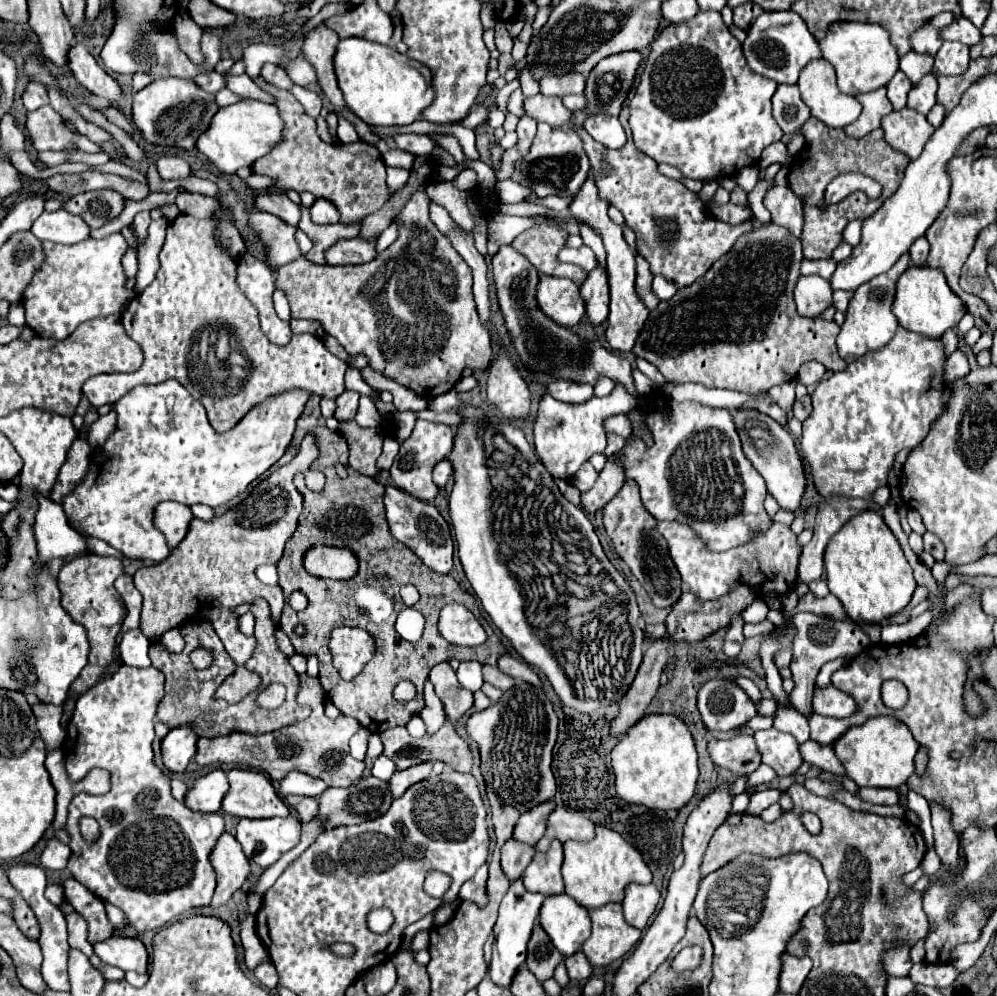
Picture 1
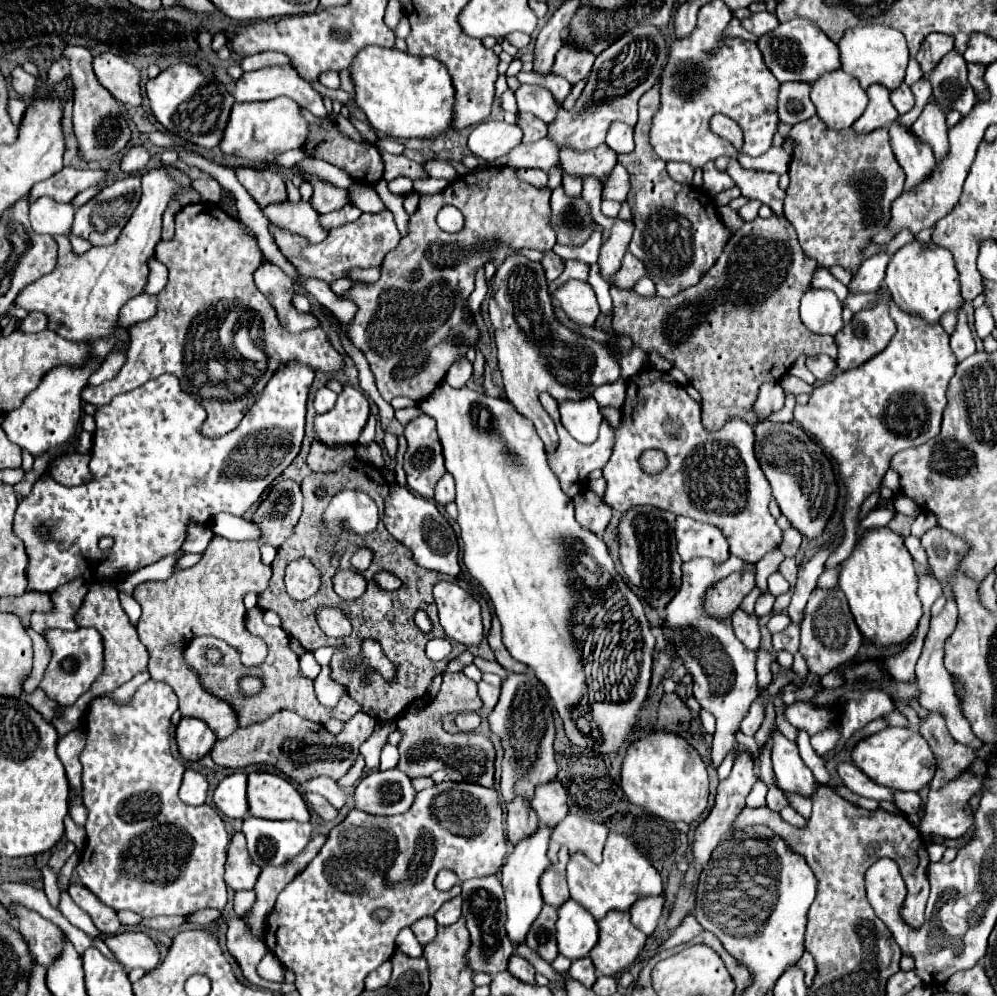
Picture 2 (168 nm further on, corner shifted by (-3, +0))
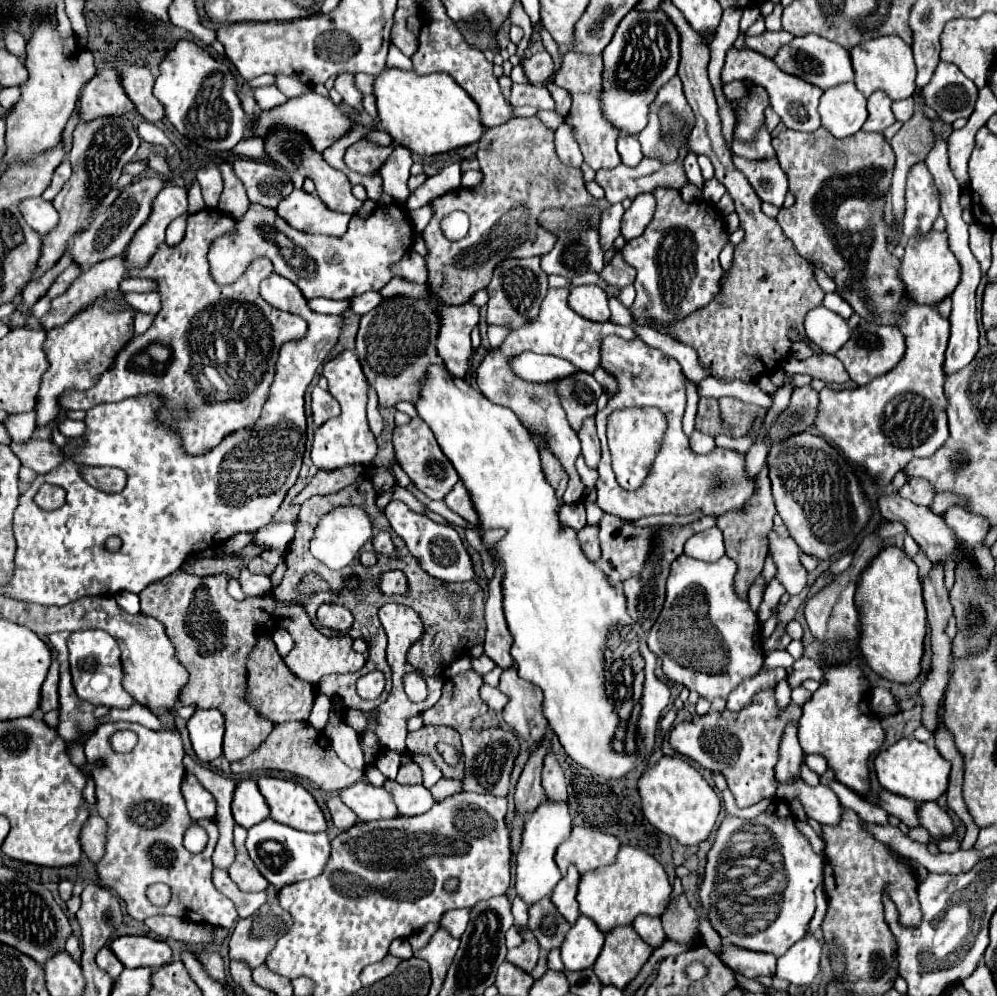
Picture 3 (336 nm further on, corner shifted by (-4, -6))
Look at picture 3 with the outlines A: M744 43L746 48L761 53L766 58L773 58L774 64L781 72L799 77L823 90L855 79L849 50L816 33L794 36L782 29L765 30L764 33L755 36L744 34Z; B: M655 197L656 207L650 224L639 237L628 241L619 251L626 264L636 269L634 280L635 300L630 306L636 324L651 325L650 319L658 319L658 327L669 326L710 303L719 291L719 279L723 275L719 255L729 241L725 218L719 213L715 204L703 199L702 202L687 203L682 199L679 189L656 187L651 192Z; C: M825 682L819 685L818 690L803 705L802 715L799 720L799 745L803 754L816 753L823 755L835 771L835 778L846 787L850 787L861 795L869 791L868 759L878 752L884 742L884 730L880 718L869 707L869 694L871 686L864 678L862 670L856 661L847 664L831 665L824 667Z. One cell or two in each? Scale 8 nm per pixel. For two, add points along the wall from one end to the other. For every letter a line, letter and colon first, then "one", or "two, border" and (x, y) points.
A: two, border (795, 36), (787, 43), (782, 44), (777, 49), (773, 58)
B: one
C: one

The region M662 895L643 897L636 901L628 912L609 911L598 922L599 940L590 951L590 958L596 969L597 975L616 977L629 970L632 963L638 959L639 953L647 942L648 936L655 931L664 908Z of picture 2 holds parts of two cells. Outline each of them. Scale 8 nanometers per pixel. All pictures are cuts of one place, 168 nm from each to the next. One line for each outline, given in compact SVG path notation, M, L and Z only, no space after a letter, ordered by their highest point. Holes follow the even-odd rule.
M662 895L643 897L629 909L630 920L645 935L651 936L659 923L664 908Z
M609 911L598 922L599 940L590 951L597 975L616 977L638 959L648 935L634 927L629 912Z

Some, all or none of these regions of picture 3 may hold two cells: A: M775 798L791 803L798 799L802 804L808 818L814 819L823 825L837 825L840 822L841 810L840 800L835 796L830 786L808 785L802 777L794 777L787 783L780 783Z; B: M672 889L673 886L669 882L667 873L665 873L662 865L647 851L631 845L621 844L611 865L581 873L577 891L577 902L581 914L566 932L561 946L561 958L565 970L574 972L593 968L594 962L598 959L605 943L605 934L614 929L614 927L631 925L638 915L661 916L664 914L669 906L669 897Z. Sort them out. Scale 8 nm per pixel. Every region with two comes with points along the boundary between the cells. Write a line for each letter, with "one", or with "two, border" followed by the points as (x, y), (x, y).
A: one
B: two, border (580, 914), (588, 917), (604, 934)

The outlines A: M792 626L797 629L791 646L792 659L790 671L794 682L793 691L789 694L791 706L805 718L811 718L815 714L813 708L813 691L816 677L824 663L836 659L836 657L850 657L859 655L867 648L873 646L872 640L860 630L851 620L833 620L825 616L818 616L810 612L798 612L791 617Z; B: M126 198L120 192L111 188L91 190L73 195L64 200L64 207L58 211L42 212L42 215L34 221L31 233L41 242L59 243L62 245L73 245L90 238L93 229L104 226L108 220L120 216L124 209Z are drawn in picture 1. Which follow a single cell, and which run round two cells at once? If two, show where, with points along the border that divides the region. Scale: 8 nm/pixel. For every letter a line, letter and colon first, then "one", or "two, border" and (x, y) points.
A: one
B: two, border (63, 208), (73, 214), (77, 214), (92, 229)

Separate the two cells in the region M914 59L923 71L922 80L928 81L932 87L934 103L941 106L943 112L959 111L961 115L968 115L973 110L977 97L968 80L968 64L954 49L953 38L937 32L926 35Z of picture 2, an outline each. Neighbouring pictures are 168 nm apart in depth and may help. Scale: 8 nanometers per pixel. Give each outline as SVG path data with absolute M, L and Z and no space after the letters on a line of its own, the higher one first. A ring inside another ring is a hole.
M933 32L924 37L914 59L917 60L921 71L925 74L931 72L936 63L952 49L954 49L953 38L950 38L949 35Z
M956 49L942 57L931 72L923 74L922 80L930 83L934 103L941 106L943 112L959 111L961 115L968 115L973 110L977 97L968 80L968 64Z

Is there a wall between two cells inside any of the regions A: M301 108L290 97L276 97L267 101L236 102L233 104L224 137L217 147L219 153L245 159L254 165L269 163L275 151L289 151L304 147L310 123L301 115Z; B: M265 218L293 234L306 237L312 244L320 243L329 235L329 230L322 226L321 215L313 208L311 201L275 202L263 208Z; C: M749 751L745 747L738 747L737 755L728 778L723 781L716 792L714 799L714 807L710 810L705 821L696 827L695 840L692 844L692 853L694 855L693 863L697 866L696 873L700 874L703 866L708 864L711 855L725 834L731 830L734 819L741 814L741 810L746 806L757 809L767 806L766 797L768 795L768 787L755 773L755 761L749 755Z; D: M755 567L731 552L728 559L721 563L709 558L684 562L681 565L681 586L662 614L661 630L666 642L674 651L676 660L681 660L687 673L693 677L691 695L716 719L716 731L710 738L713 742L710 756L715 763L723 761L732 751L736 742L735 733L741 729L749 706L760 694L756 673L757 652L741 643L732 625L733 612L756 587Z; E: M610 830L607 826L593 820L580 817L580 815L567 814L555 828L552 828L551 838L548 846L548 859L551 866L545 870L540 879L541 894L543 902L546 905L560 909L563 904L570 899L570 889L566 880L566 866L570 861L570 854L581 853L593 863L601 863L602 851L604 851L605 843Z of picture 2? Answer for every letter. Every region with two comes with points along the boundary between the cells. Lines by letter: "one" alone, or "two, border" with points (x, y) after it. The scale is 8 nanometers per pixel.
A: one
B: one
C: two, border (759, 778), (745, 798), (746, 805)
D: two, border (755, 573), (734, 571), (707, 590), (703, 603), (705, 609), (719, 618), (731, 618)
E: two, border (570, 853), (563, 846), (557, 853), (557, 862), (552, 864)

